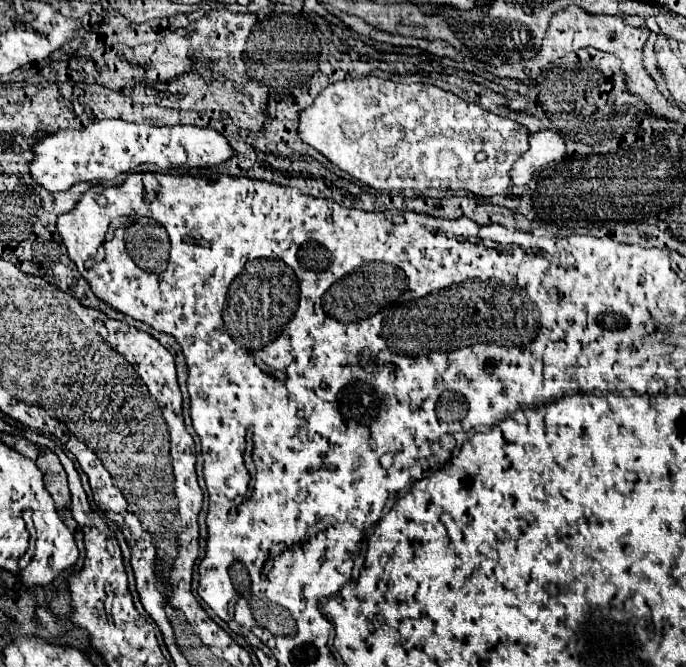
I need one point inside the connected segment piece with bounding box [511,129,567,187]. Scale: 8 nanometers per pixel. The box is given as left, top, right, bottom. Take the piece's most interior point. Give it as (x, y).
(546, 146)

